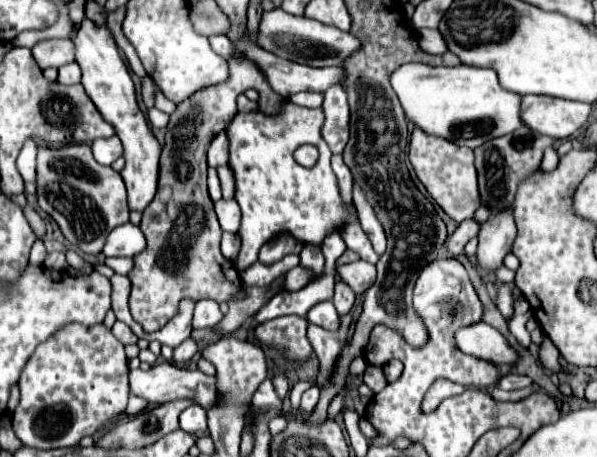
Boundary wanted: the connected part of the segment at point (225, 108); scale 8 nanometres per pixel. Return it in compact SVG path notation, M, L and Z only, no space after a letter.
M241 53L229 59L229 77L219 83L205 87L177 105L169 115L169 125L165 133L165 145L159 161L159 187L155 199L143 211L141 231L147 239L147 247L141 255L135 255L135 267L129 273L131 297L129 307L133 319L143 327L145 333L159 331L177 315L179 301L191 299L213 299L219 305L227 305L227 313L221 323L213 327L217 337L235 333L249 317L253 317L269 299L283 293L285 277L277 277L267 287L247 287L243 285L235 265L223 257L219 249L221 227L213 211L213 201L207 193L207 149L215 135L223 131L237 113L237 95L248 89L259 93L259 108L267 115L281 113L287 99L275 93L263 75L263 71Z

